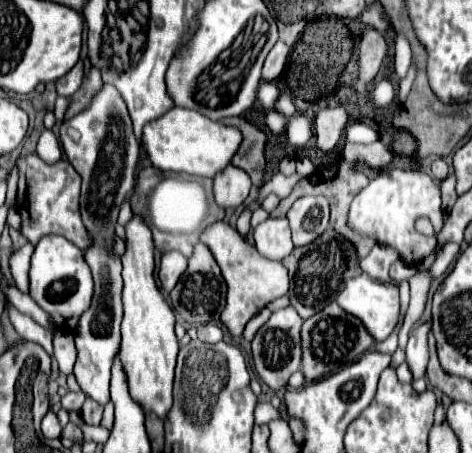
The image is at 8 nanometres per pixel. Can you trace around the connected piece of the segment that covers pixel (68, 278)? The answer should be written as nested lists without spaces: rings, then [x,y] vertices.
[[[43,236],[35,246],[29,270],[31,298],[53,318],[59,330],[75,332],[79,316],[91,306],[93,276],[85,262],[83,252],[63,236]]]

